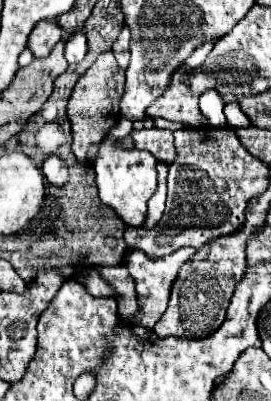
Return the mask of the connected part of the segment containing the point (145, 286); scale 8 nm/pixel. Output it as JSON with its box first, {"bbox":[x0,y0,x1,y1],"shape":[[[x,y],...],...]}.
{"bbox":[123,248,195,328],"shape":[[[127,248],[125,250],[125,258],[123,258],[123,264],[127,266],[129,274],[133,274],[135,278],[135,286],[137,286],[137,302],[141,306],[137,318],[133,318],[133,324],[135,326],[145,326],[145,328],[153,328],[155,322],[163,316],[163,312],[167,310],[167,304],[169,304],[169,292],[171,292],[171,286],[175,282],[175,276],[181,268],[181,264],[185,260],[189,260],[191,256],[195,254],[195,248],[181,248],[169,256],[163,256],[163,258],[157,258],[157,260],[149,260],[145,258],[145,254],[141,250],[131,250]]]}

